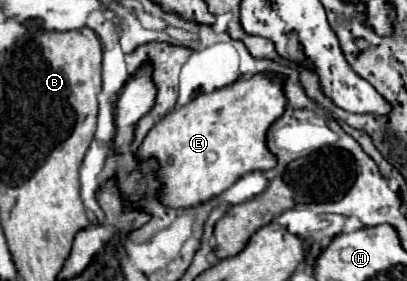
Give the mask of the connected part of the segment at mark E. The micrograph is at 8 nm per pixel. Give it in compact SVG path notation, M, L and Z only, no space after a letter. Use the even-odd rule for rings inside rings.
M256 73L252 79L238 79L212 93L200 93L190 103L172 109L146 135L140 155L158 157L160 179L164 181L162 203L168 207L202 205L250 171L268 171L278 165L268 149L266 135L288 105L284 81L276 83L268 73Z

